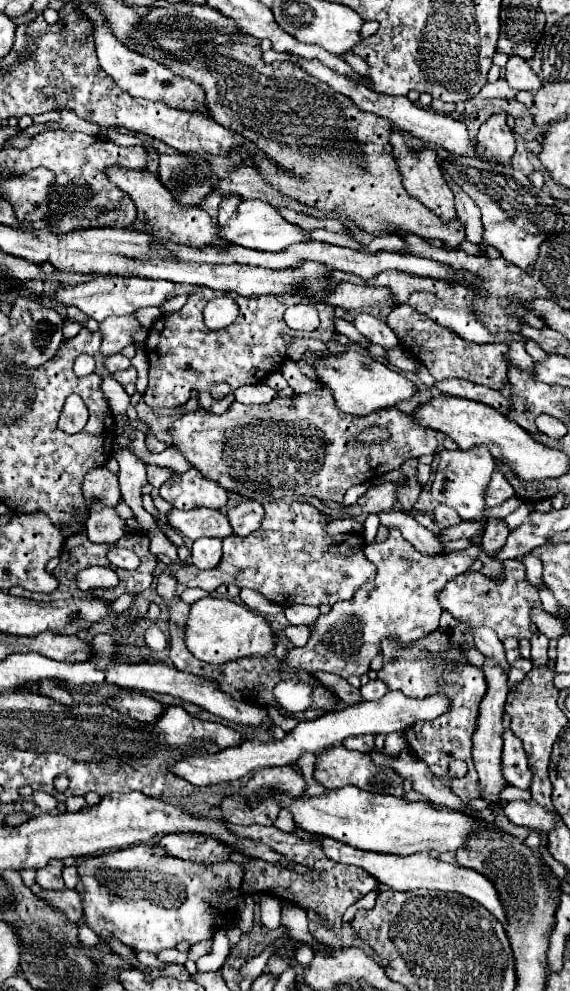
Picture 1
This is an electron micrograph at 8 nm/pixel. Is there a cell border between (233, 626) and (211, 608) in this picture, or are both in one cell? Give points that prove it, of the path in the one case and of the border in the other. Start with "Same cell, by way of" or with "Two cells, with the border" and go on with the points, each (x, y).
Same cell, by way of (216, 625)

